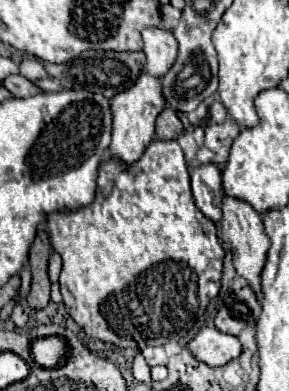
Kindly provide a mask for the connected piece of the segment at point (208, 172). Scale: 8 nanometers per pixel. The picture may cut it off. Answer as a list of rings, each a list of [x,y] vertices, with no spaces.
[[[201,164],[191,170],[191,188],[197,208],[213,222],[221,220],[221,170],[215,164]]]

